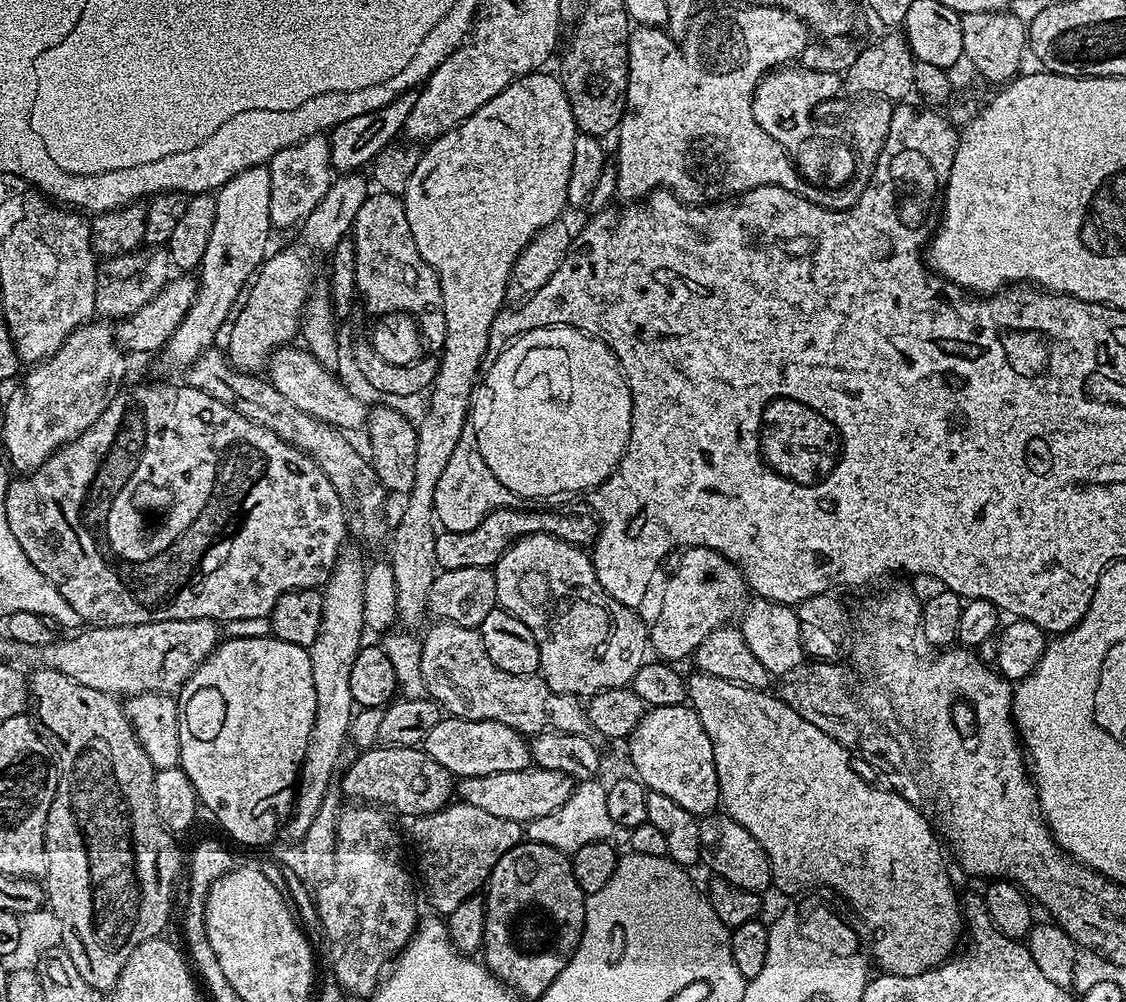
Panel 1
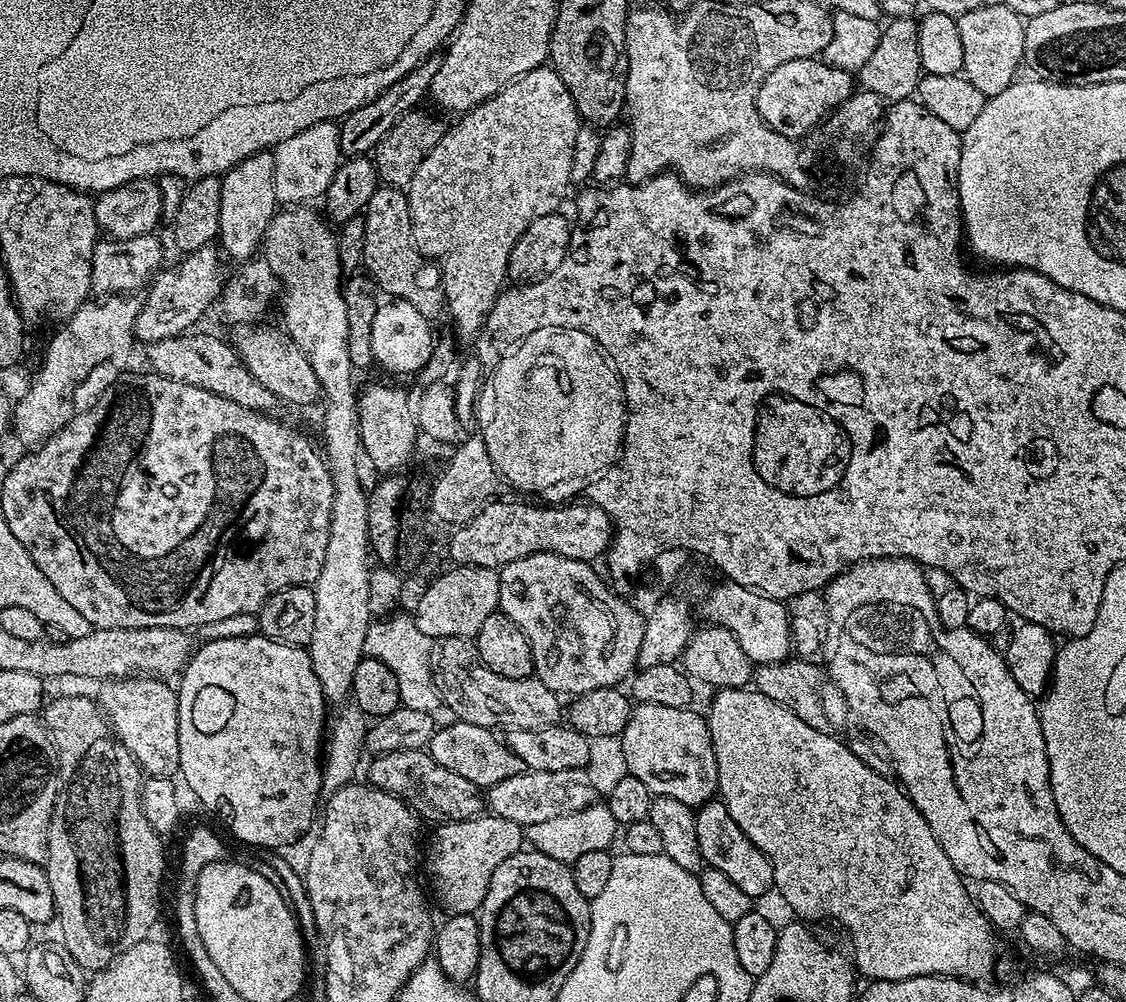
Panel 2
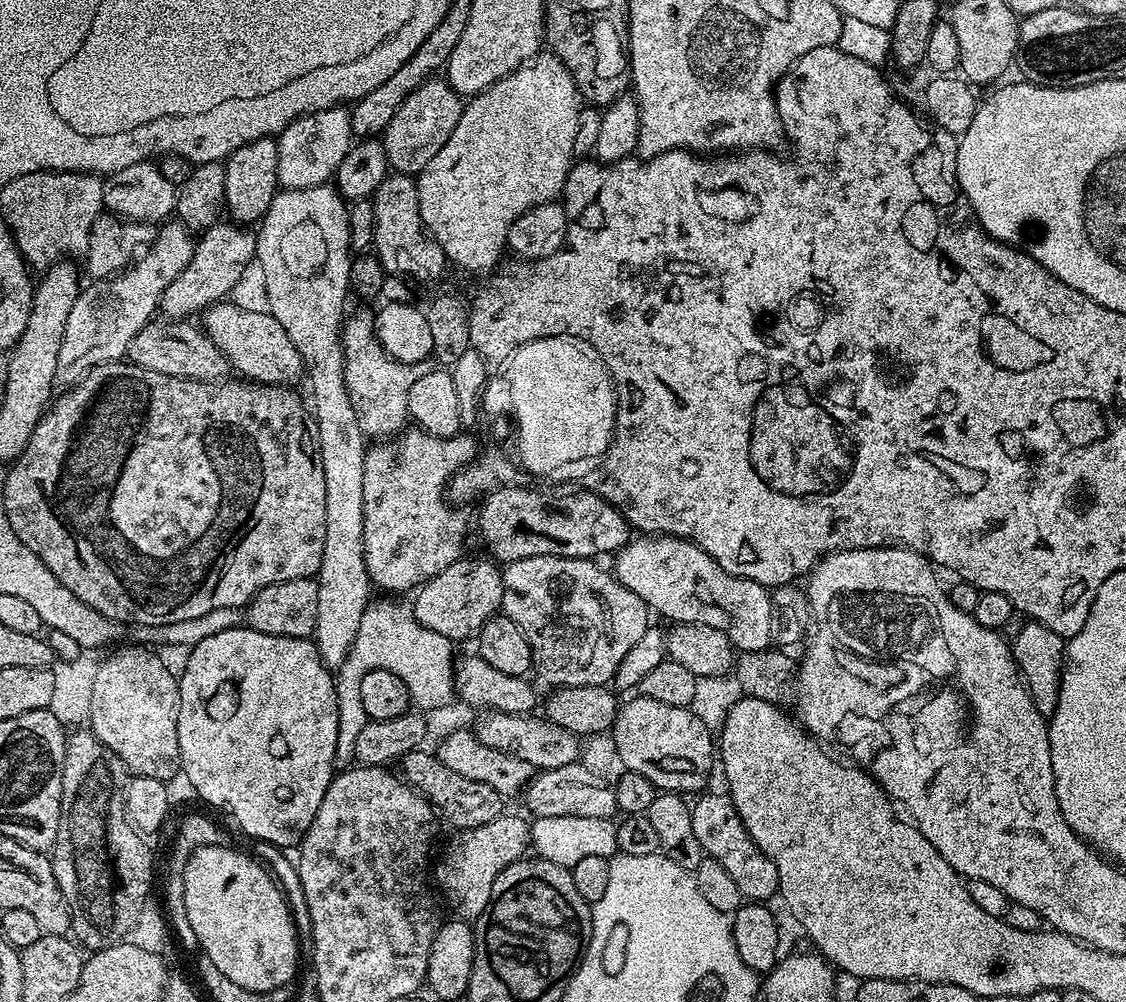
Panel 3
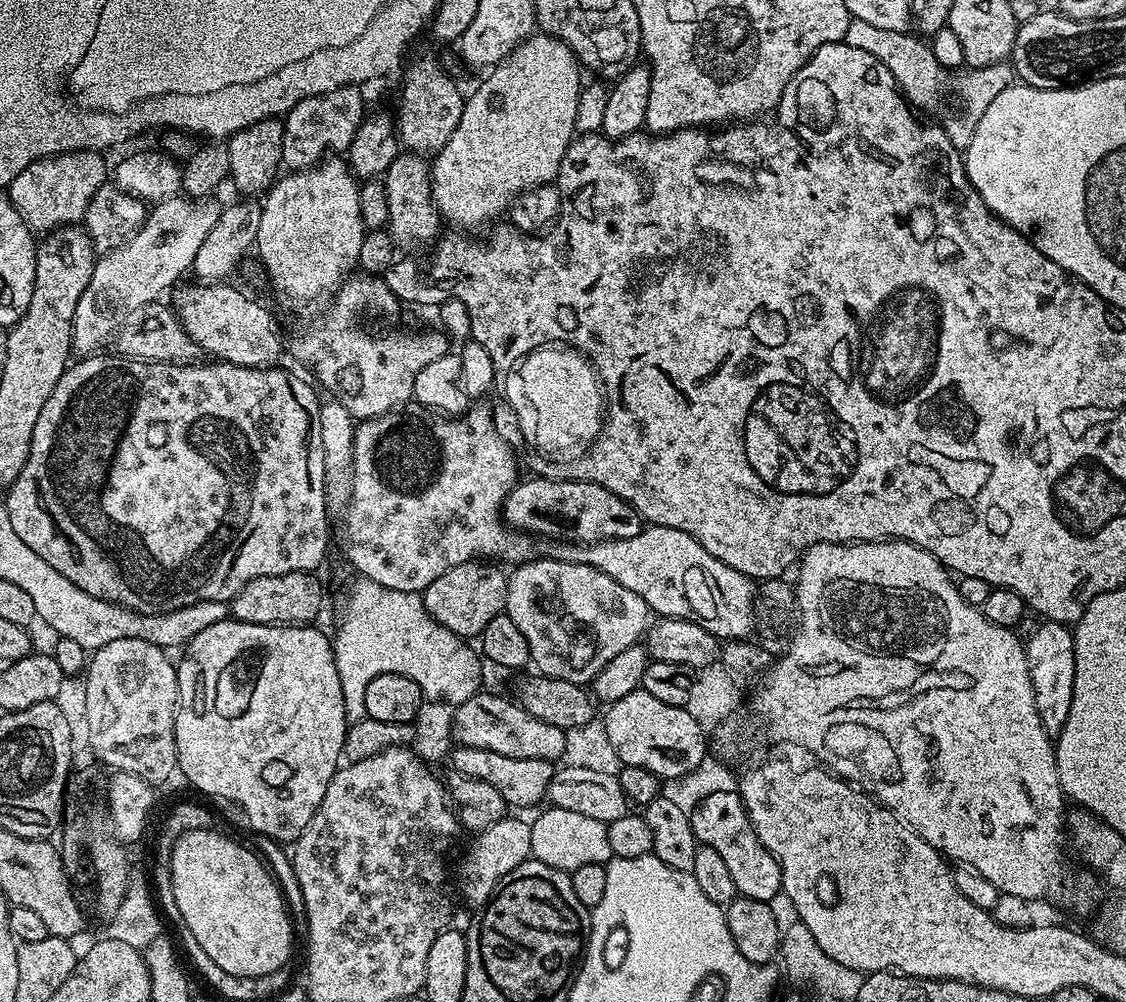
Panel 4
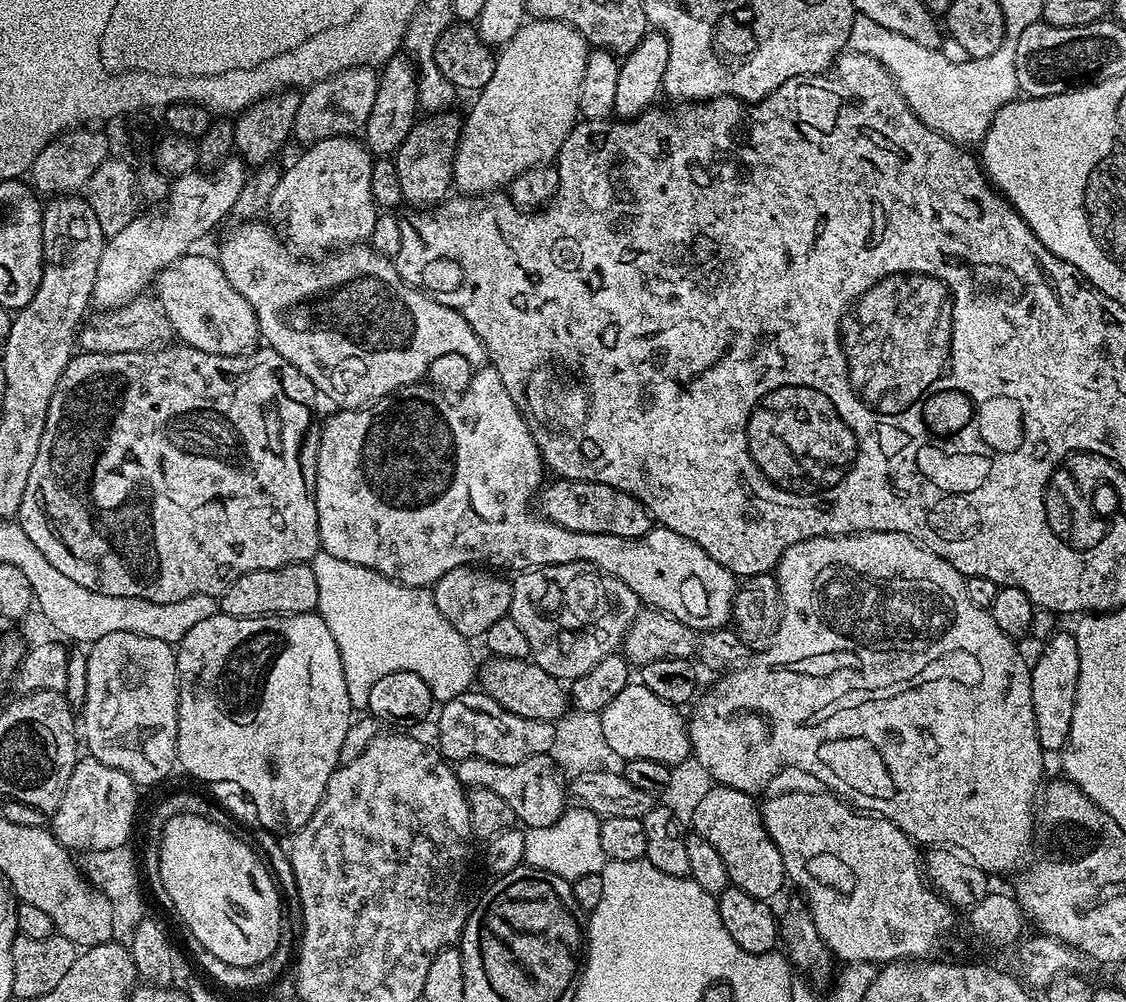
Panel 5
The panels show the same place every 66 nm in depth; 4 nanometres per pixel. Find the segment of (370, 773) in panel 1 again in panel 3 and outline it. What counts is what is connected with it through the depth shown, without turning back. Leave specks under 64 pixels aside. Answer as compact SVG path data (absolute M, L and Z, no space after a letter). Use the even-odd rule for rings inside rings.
M417 750L402 757L403 779L413 788L423 789L429 801L438 809L439 815L443 819L445 816L453 824L453 829L486 826L486 822L494 822L494 818L505 815L506 797L494 790L494 786L486 786L486 782L474 782L474 778L466 778L455 770L450 770L450 766L445 766L431 751L424 751ZM423 784L425 789L422 787Z

